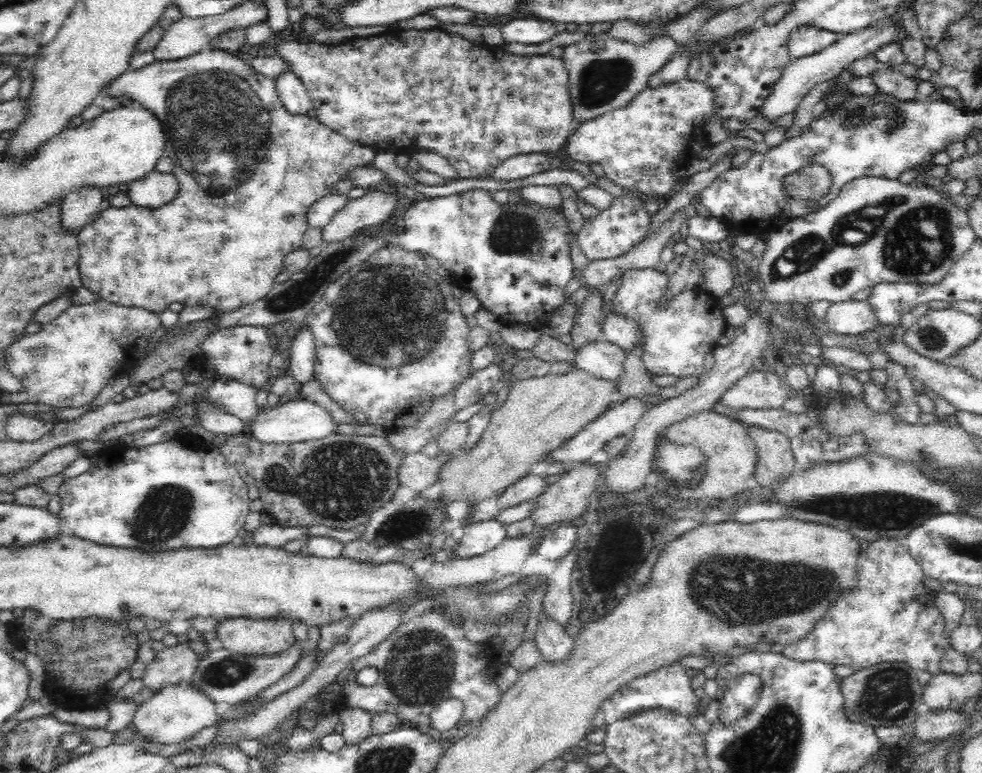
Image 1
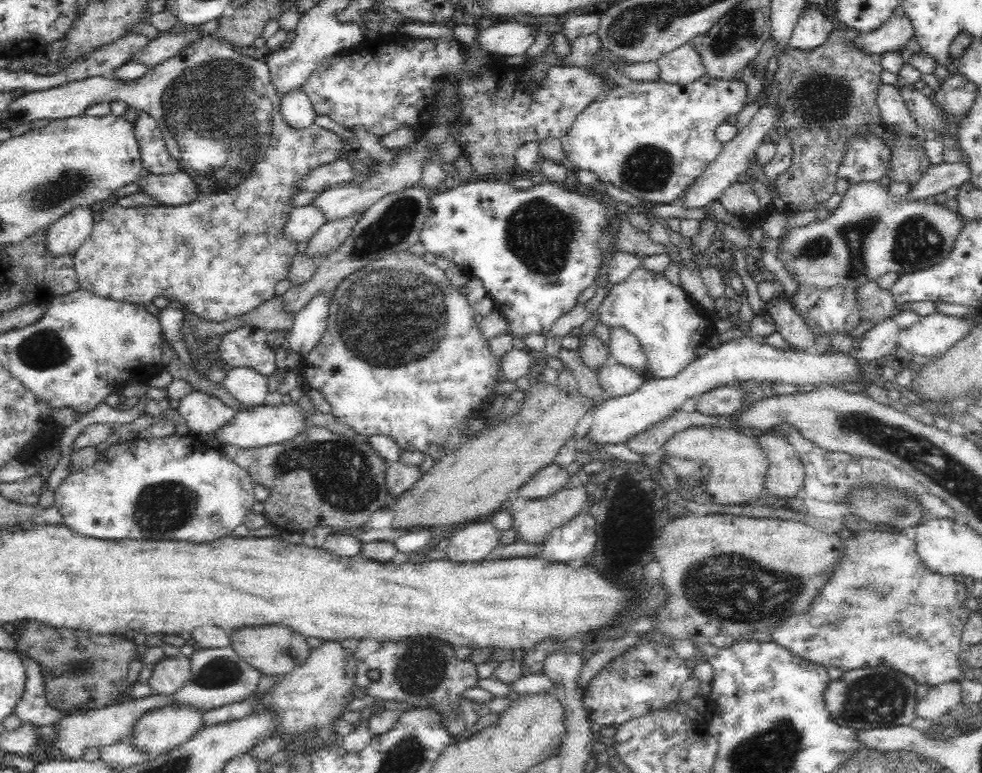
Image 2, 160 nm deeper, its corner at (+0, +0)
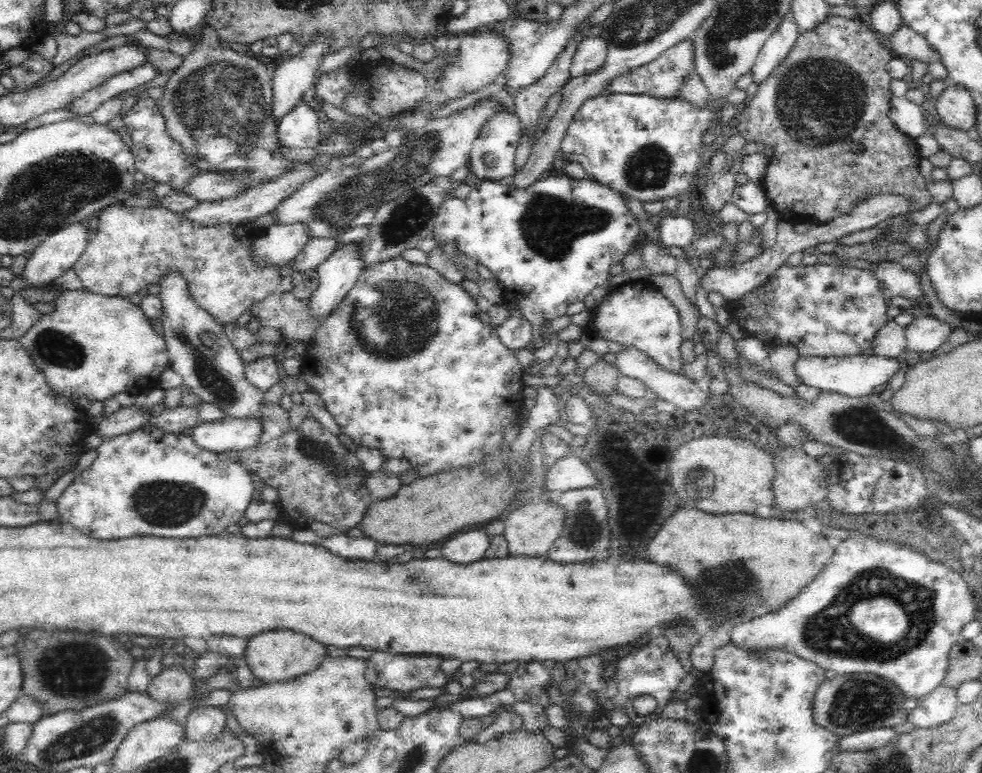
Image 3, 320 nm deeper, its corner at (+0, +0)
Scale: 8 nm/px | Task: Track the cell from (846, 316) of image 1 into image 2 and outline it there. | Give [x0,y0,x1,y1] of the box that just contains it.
[858,278,895,325]

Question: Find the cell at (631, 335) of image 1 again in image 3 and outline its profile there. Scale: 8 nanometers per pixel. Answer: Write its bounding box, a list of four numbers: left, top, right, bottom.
[616,347,710,410]

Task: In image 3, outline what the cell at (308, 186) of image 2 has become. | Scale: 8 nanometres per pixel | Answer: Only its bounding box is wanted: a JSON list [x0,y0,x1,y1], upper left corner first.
[177,163,319,227]

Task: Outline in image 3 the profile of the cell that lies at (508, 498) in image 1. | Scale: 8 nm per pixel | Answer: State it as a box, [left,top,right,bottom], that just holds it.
[544,453,596,494]

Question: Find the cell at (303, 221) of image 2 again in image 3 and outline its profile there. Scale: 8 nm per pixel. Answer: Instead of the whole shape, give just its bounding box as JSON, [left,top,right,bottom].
[252,225,310,267]

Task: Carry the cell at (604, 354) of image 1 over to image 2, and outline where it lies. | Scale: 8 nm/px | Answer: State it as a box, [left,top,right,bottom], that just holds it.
[598,359,648,398]

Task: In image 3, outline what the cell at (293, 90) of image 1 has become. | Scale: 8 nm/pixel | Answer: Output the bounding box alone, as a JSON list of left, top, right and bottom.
[278,101,319,148]

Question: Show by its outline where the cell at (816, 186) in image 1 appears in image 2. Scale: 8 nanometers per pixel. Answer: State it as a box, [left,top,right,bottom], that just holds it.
[759,27,931,211]

